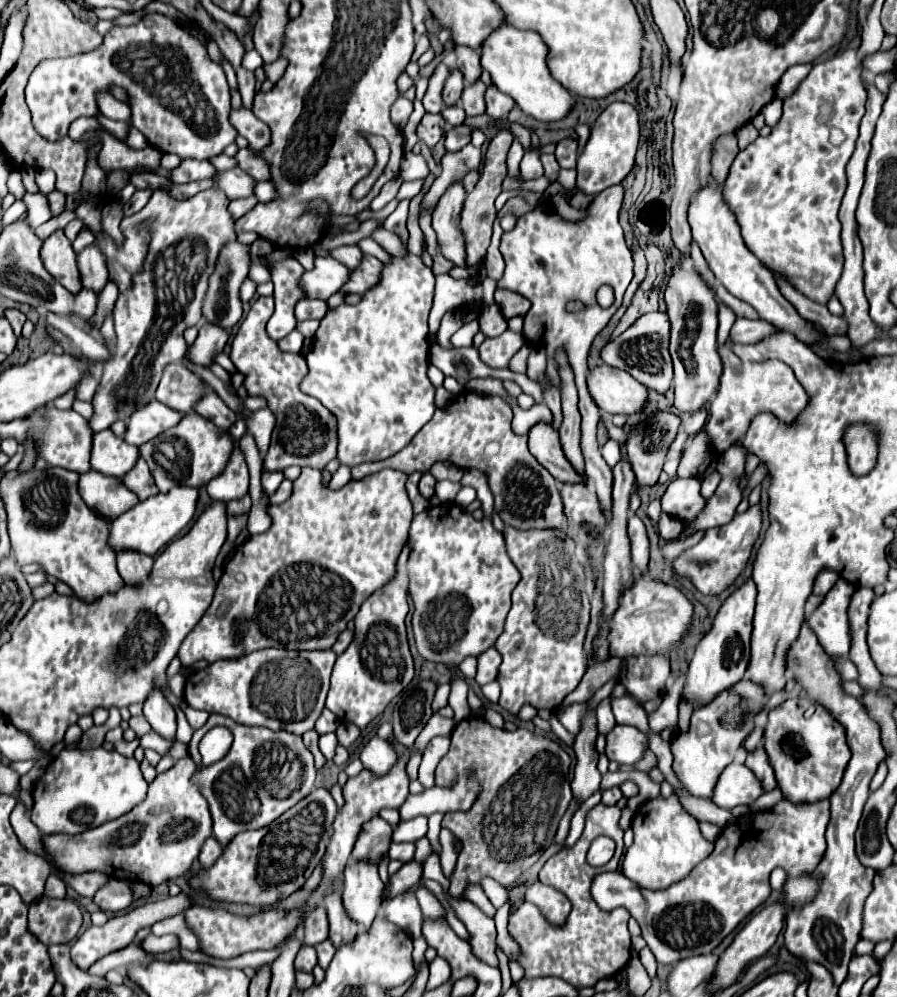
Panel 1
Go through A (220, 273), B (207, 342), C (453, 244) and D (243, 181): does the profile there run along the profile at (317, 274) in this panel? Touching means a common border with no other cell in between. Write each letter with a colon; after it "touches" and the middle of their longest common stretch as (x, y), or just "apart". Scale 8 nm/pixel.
A: apart
B: apart
C: apart
D: apart

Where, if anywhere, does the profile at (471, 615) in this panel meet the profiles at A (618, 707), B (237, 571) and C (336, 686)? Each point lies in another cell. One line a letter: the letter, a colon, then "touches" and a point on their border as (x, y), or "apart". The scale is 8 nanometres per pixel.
A: apart
B: touches (409, 527)
C: touches (406, 569)

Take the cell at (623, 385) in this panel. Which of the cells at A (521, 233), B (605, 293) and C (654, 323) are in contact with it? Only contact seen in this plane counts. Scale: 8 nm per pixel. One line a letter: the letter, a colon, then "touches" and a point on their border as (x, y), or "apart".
A: touches (589, 391)
B: apart
C: touches (628, 373)

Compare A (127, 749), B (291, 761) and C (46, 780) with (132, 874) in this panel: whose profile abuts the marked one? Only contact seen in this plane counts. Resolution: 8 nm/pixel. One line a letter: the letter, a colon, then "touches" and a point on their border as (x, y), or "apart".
A: apart
B: touches (201, 793)
C: touches (104, 822)

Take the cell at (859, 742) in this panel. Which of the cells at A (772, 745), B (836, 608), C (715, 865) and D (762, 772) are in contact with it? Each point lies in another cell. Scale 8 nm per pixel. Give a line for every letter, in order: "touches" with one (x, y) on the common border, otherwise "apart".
A: touches (845, 738)
B: touches (817, 638)
C: touches (824, 836)
D: apart

